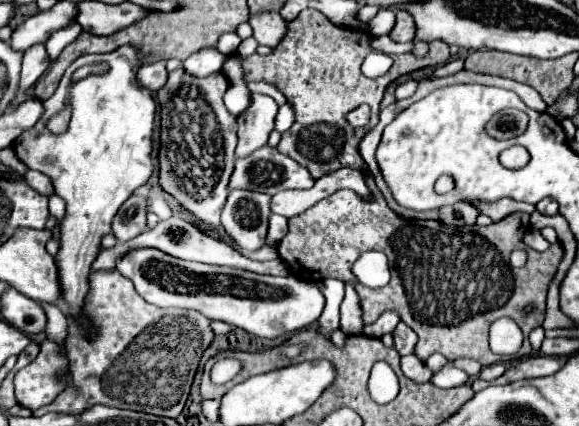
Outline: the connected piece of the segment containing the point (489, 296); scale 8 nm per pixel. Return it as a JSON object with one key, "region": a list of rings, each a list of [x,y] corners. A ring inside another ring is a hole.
{"region":[[[369,179],[367,185],[371,191],[369,201],[349,189],[343,189],[319,201],[305,213],[289,219],[289,231],[277,245],[281,259],[289,265],[289,271],[313,283],[329,277],[353,281],[361,297],[363,321],[373,323],[383,311],[397,311],[401,321],[419,335],[415,355],[421,359],[427,359],[431,353],[441,353],[449,361],[471,357],[481,365],[493,365],[499,361],[505,363],[527,357],[531,353],[527,335],[545,319],[545,297],[549,283],[557,273],[557,265],[561,263],[563,247],[555,243],[545,253],[527,249],[523,243],[523,235],[529,227],[527,213],[513,213],[487,227],[451,227],[439,221],[403,221],[387,207],[373,179]],[[517,247],[523,247],[529,253],[529,259],[525,267],[513,269],[511,275],[509,253]],[[365,251],[381,251],[389,259],[391,281],[381,289],[361,285],[351,273],[353,263]],[[407,283],[423,285],[423,321],[413,311],[417,297],[407,293]],[[529,303],[537,305],[537,311],[525,317],[521,309]],[[499,317],[511,317],[525,333],[521,349],[511,357],[495,355],[489,349],[489,325]]]}

